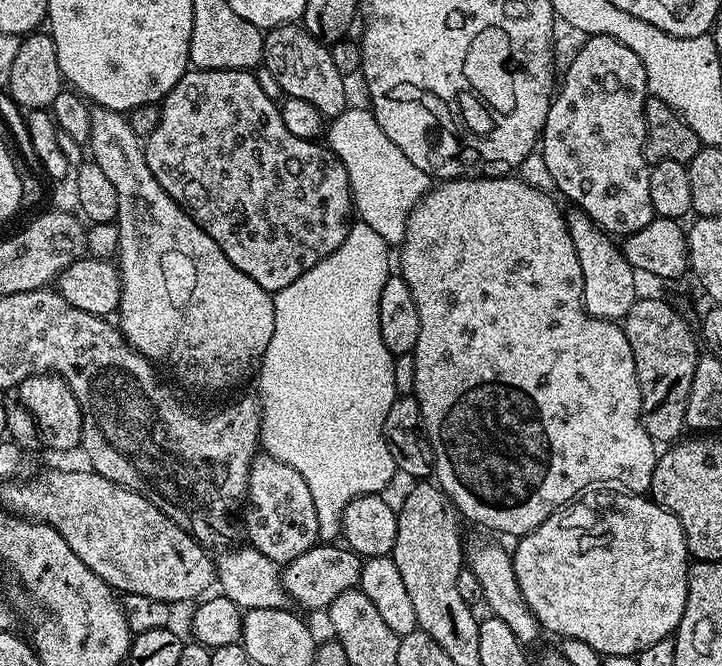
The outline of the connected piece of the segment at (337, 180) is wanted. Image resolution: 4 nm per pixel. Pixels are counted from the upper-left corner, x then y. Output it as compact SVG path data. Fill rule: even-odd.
M196 68L185 72L184 77L174 86L174 90L170 90L159 105L160 117L157 125L143 141L144 157L146 166L150 168L150 174L154 174L158 186L162 186L162 190L166 190L170 198L174 198L181 208L187 210L192 221L202 230L206 230L206 234L210 234L214 242L218 242L222 254L226 254L226 258L230 258L230 262L234 262L234 266L238 266L242 274L254 278L258 286L275 294L290 286L290 282L302 278L306 270L310 270L315 264L322 262L322 258L326 258L334 250L338 250L338 246L342 246L354 220L354 209L346 166L342 166L332 149L323 143L303 140L290 134L290 130L286 130L286 122L278 104L264 93L263 86L251 76L252 74L251 71L242 68Z

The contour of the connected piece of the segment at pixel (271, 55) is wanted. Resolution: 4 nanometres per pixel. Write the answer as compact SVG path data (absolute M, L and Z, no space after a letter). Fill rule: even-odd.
M299 23L280 24L265 35L262 64L268 67L269 74L276 79L285 97L310 102L310 106L317 108L326 118L343 112L349 103L344 93L345 77L338 66L334 66L329 45L311 36Z

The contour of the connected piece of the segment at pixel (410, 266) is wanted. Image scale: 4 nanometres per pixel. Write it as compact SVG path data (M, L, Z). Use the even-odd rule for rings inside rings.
M468 176L465 180L444 180L441 184L433 183L409 210L406 218L404 240L398 245L398 251L400 251L398 274L410 290L410 294L414 298L414 306L418 306L418 326L420 327L418 342L416 343L416 349L410 353L414 362L414 386L412 390L422 414L424 433L427 434L428 444L432 447L435 483L443 490L453 509L463 519L465 516L466 519L473 520L474 523L481 524L484 528L493 528L496 532L505 532L506 535L512 536L511 538L519 538L526 535L527 532L535 530L542 522L546 522L546 518L550 518L560 509L569 507L579 497L576 495L579 492L586 491L587 488L605 488L608 492L629 492L629 497L632 498L643 497L651 489L658 448L652 439L652 435L644 429L642 415L644 407L640 401L640 383L636 377L636 363L634 362L634 354L630 350L630 342L626 342L626 334L619 323L604 320L601 316L592 316L585 308L582 265L578 263L578 250L574 250L574 242L570 242L570 230L568 229L565 213L562 208L560 212L559 206L542 189L535 188L534 185L527 184L526 181L519 180L516 176Z

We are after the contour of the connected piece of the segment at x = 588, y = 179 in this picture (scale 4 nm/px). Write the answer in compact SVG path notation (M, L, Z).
M590 36L586 46L578 50L574 62L563 69L564 81L559 81L546 114L542 133L544 168L556 179L556 188L575 207L585 212L605 232L616 238L633 236L652 219L650 202L649 163L644 158L644 102L649 95L646 70L638 62L638 54L609 36Z

